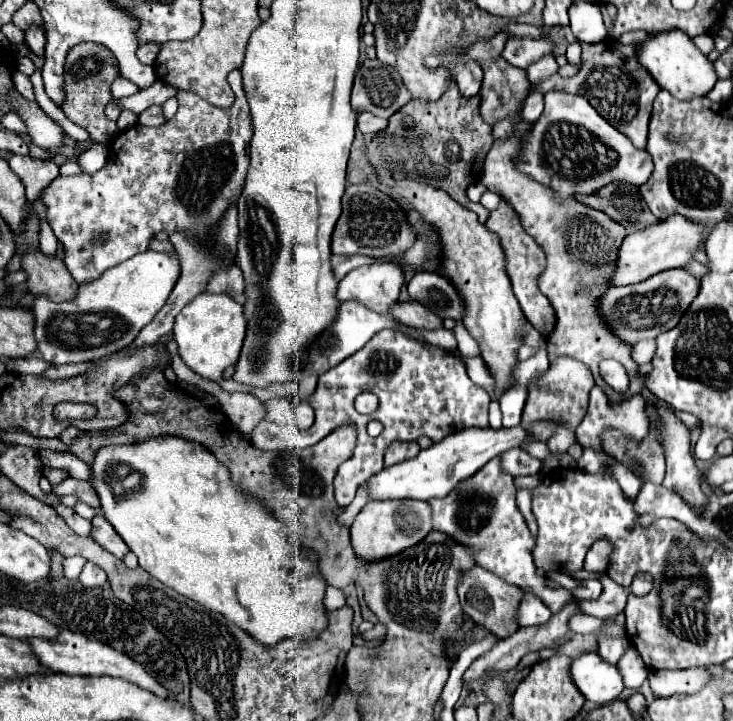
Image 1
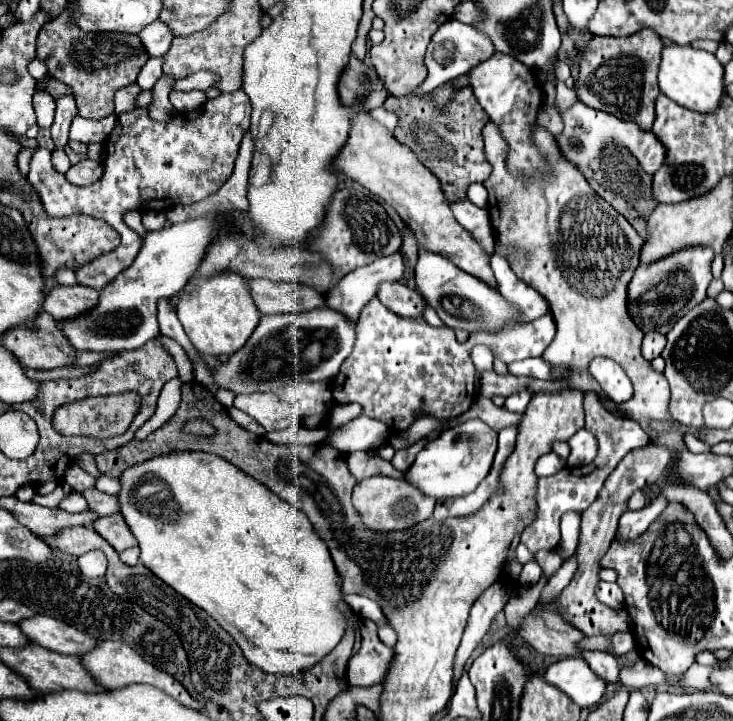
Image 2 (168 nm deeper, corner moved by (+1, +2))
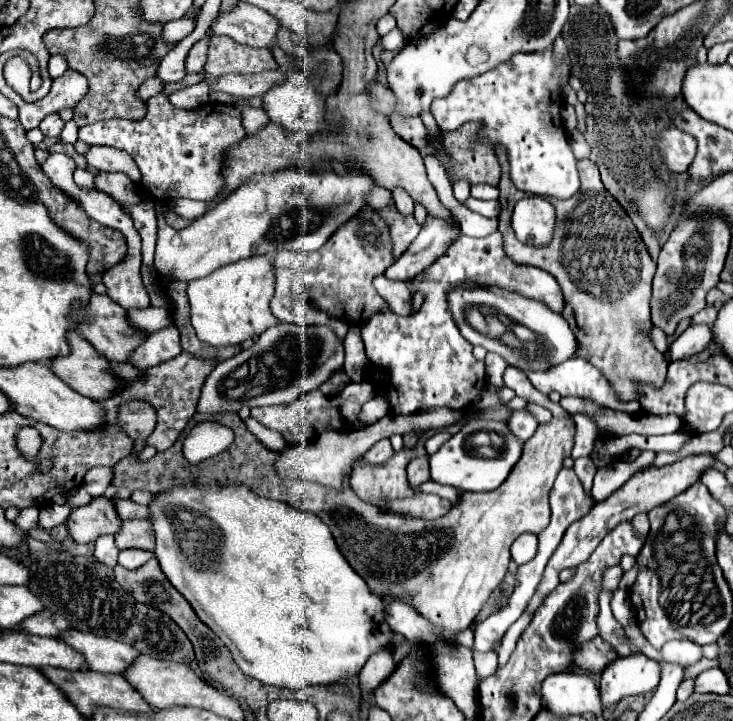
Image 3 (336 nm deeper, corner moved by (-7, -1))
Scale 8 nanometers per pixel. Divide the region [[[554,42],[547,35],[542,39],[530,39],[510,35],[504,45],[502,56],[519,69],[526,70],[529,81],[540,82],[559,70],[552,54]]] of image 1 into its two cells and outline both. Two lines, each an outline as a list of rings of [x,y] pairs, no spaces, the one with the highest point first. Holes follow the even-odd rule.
[[[510,35],[504,45],[502,56],[504,56],[505,60],[511,63],[511,65],[526,70],[529,68],[530,63],[534,63],[537,59],[543,57],[543,55],[552,54],[553,47],[554,42],[552,42],[547,35],[544,35],[542,39],[521,38]]]
[[[553,54],[543,55],[540,59],[537,59],[534,63],[530,63],[529,68],[526,69],[529,81],[534,84],[540,82],[559,70],[559,65]]]

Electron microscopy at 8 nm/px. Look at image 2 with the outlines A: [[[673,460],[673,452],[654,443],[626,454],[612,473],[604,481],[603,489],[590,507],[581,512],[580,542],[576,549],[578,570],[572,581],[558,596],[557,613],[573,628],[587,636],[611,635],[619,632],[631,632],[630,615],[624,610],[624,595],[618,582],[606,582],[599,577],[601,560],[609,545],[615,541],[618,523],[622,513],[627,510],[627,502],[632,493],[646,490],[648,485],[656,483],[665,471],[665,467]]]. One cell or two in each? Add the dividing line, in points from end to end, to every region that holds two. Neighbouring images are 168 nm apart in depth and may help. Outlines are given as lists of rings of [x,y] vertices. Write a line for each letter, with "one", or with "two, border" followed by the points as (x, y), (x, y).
A: two, border (602, 581), (595, 588), (595, 596), (609, 607), (623, 609)

